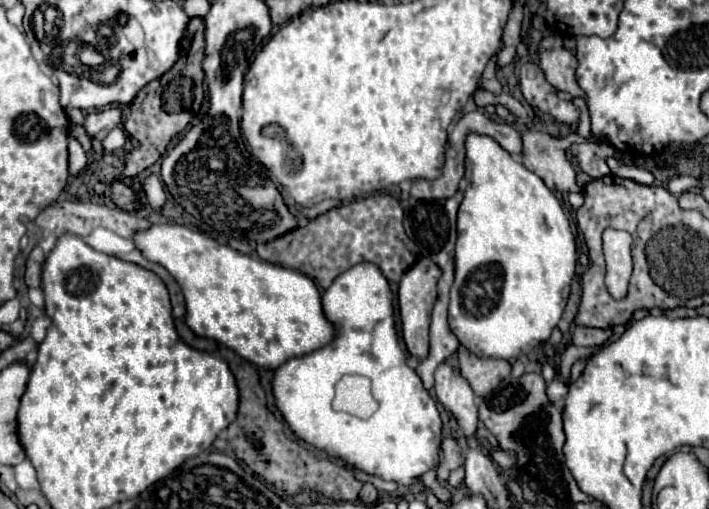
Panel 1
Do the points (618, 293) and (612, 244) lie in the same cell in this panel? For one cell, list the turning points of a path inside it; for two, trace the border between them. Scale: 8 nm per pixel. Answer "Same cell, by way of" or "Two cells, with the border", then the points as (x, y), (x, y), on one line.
Same cell, by way of (615, 286)

